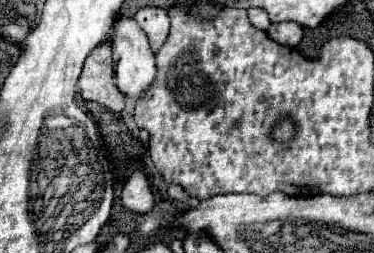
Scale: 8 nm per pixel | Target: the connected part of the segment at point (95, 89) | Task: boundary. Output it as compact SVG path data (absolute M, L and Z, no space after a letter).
M98 45L86 57L78 87L84 101L96 101L116 113L124 109L124 95L118 93L114 83L114 61L110 45Z

